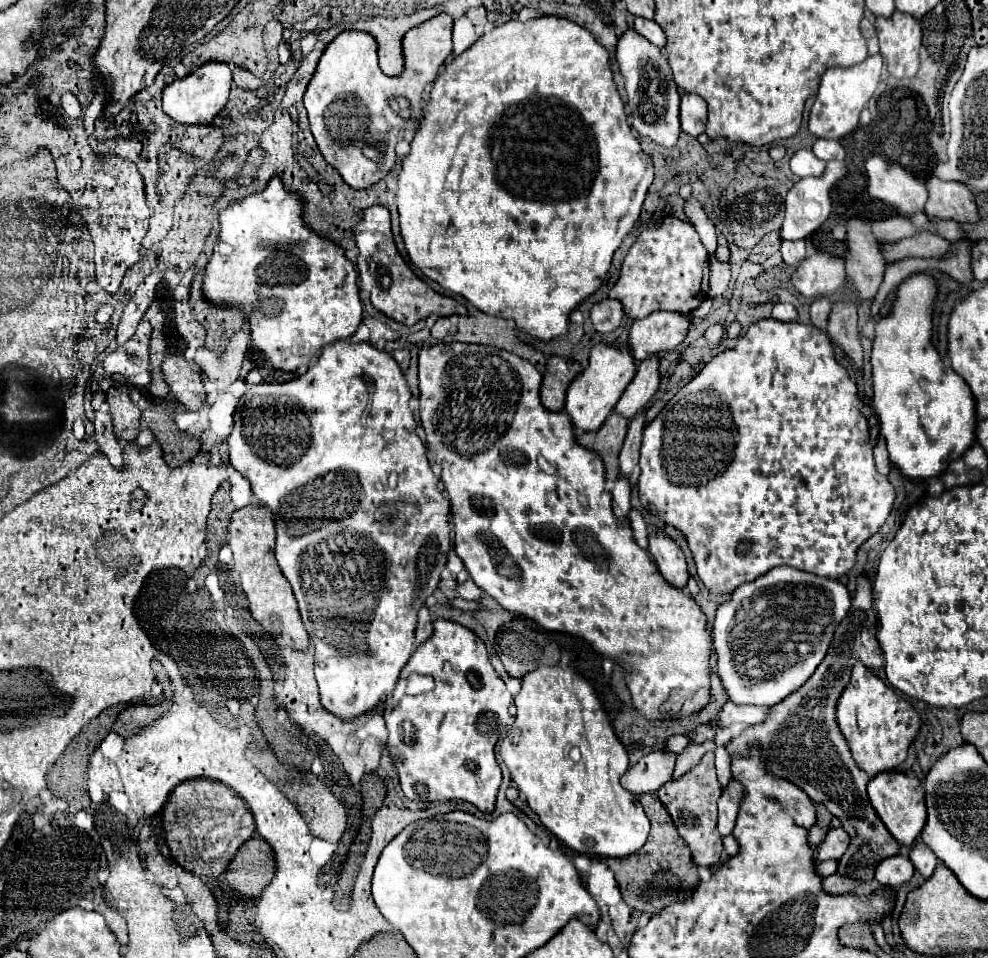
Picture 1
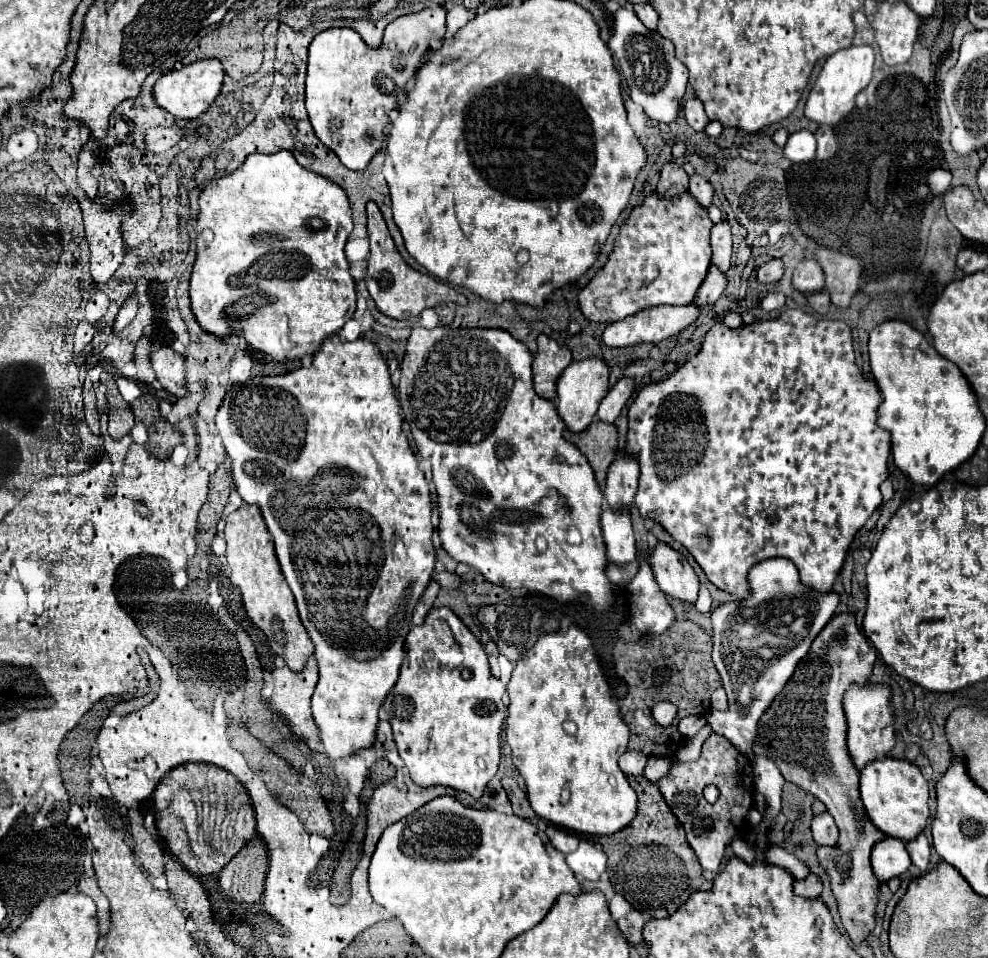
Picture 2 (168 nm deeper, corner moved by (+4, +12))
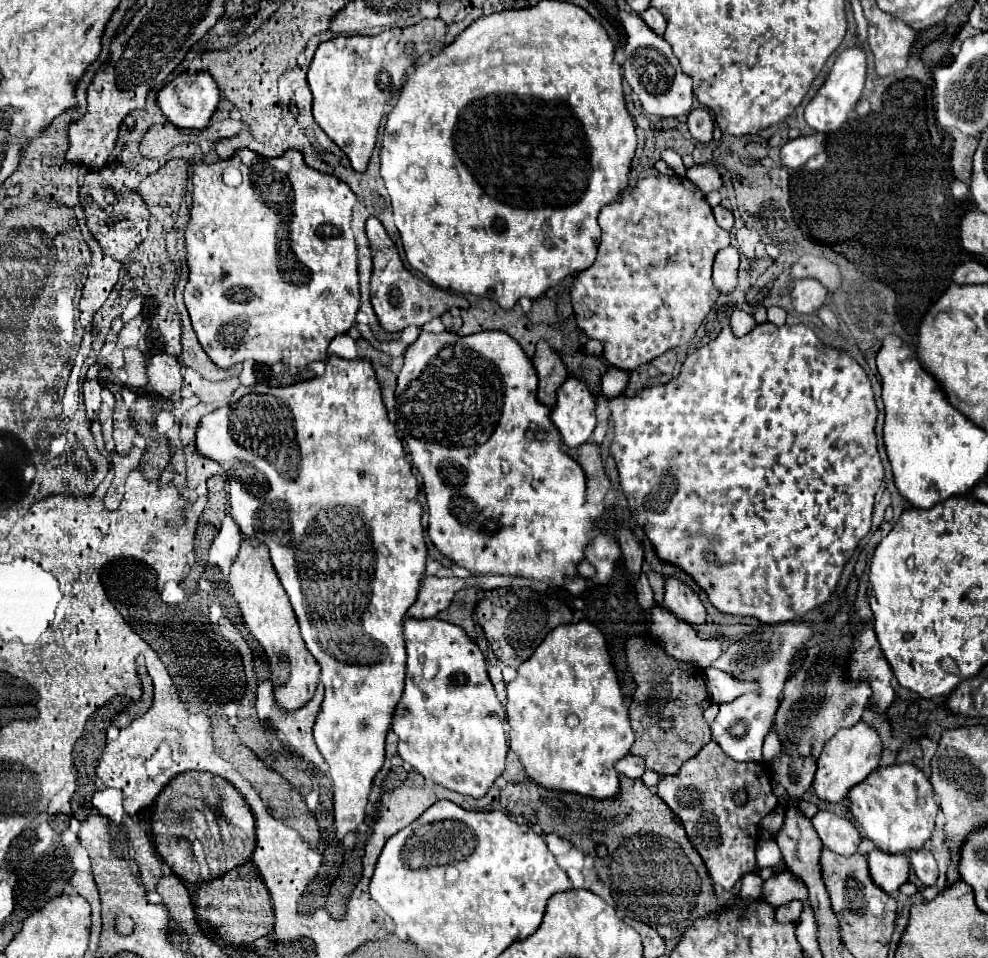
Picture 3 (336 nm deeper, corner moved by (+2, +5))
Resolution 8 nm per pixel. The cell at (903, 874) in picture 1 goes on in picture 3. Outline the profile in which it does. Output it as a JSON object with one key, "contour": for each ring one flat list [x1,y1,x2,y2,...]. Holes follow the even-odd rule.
{"contour":[[872,850,868,854,870,876,884,892,896,892,904,882,908,882,910,864,904,854,888,854,882,850]]}

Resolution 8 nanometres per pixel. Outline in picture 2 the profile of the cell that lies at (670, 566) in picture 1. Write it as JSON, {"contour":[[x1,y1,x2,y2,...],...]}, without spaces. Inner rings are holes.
{"contour":[[658,543,656,549,652,551,650,565,660,589,666,595,672,595,688,603,696,603,700,583,694,569,690,567,682,553,664,543]]}

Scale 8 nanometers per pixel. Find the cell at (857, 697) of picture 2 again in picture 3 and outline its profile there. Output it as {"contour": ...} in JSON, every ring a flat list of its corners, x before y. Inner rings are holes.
{"contour":[[858,722,852,728,838,730,824,746,820,758,818,758,818,770,814,778,814,792,828,802,840,802,848,796,850,788,860,784,874,768,878,768,882,756,882,740,878,732,868,726,866,722]]}

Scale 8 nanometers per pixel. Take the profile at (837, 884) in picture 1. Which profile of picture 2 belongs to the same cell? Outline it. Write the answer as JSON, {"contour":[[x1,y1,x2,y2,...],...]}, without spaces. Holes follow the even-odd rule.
{"contour":[[810,873,802,881,794,881,794,893,804,899,814,899,814,897,818,897,820,891,822,891,822,883,820,883,818,875,814,875,814,873]]}

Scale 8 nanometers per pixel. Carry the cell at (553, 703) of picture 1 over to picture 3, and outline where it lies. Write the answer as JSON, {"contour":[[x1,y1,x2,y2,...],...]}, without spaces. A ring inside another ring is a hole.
{"contour":[[584,620,558,626,544,638,532,658,520,664,518,676,508,684,506,712,510,724,510,748,520,756,526,774,538,786,552,792,574,792,596,800,614,800,620,792,614,764,624,758,634,744,625,703,600,630]]}

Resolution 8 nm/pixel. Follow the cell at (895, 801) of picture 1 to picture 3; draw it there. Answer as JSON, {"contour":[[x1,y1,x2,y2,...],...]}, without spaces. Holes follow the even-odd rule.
{"contour":[[892,764,878,766,868,778,856,784,848,794,852,806,850,814,860,834,876,844,884,852,906,852,920,850,932,836,934,820,938,812,932,784,926,780,922,770,914,764]]}

